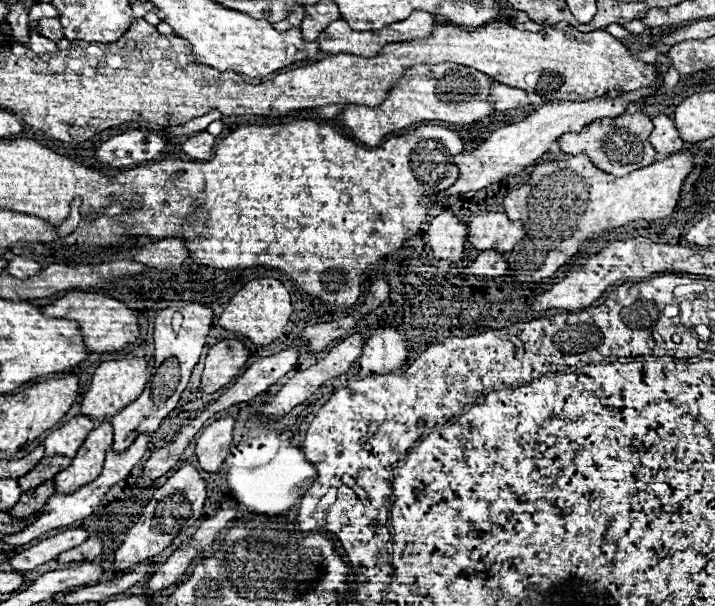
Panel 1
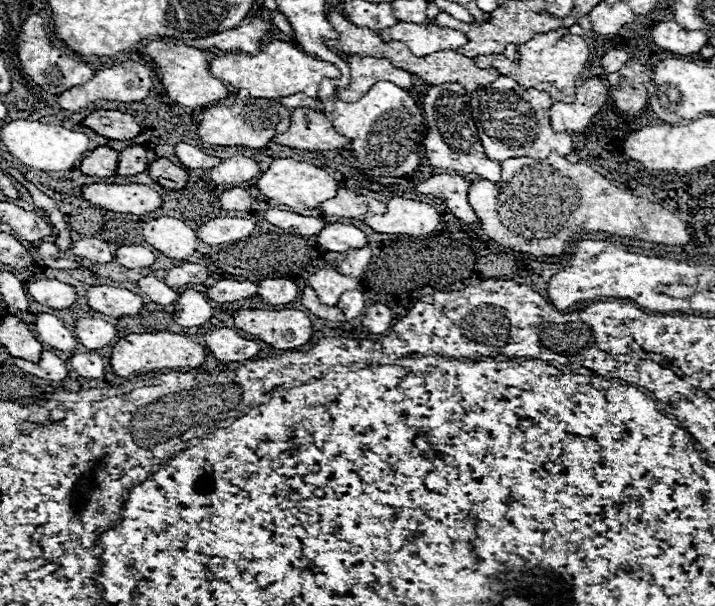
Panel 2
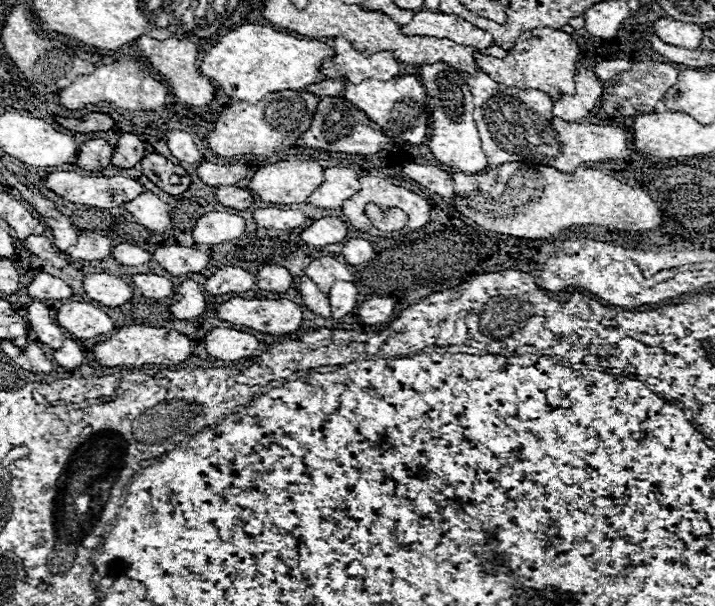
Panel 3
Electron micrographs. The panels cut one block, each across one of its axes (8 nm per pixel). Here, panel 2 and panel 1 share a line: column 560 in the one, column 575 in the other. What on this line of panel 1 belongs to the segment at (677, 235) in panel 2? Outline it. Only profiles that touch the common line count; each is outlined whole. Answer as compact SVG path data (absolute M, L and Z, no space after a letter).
M682 150L622 178L602 172L586 156L538 164L530 174L530 182L504 198L508 218L522 220L526 230L522 244L506 254L508 274L520 282L540 282L550 278L594 236L634 220L660 220L670 216L676 208L682 182L692 170L692 158L692 152Z

